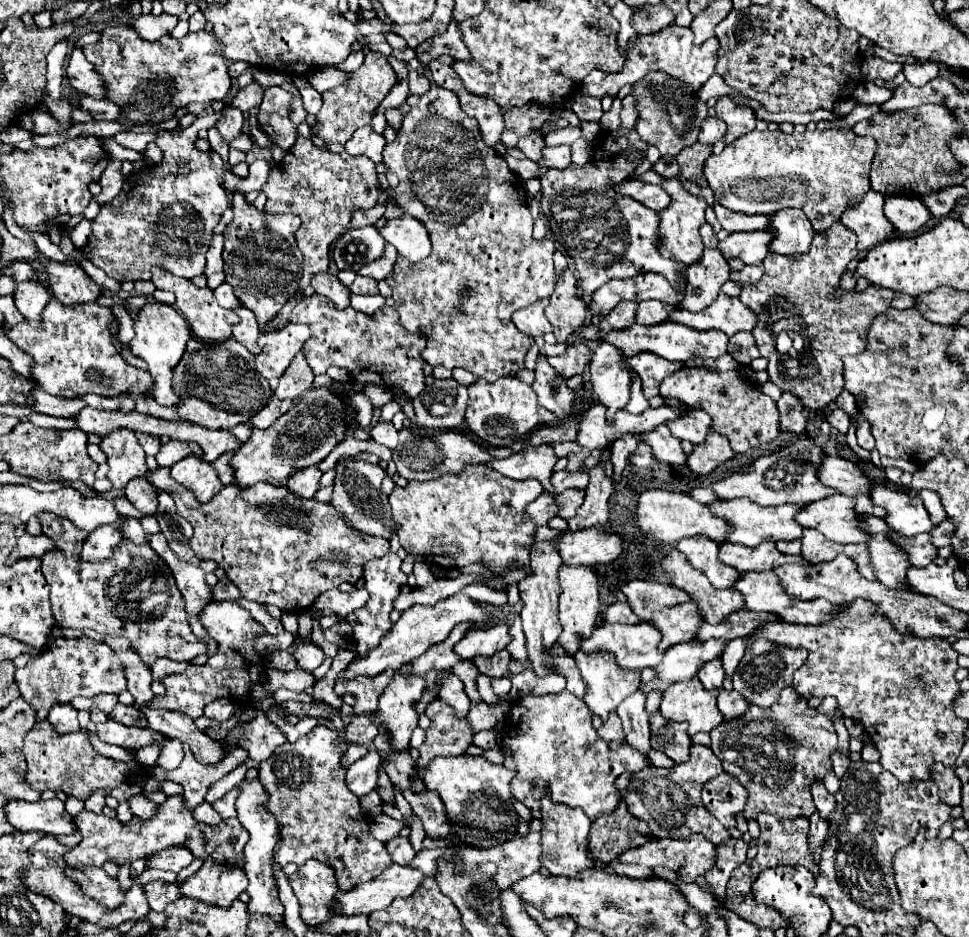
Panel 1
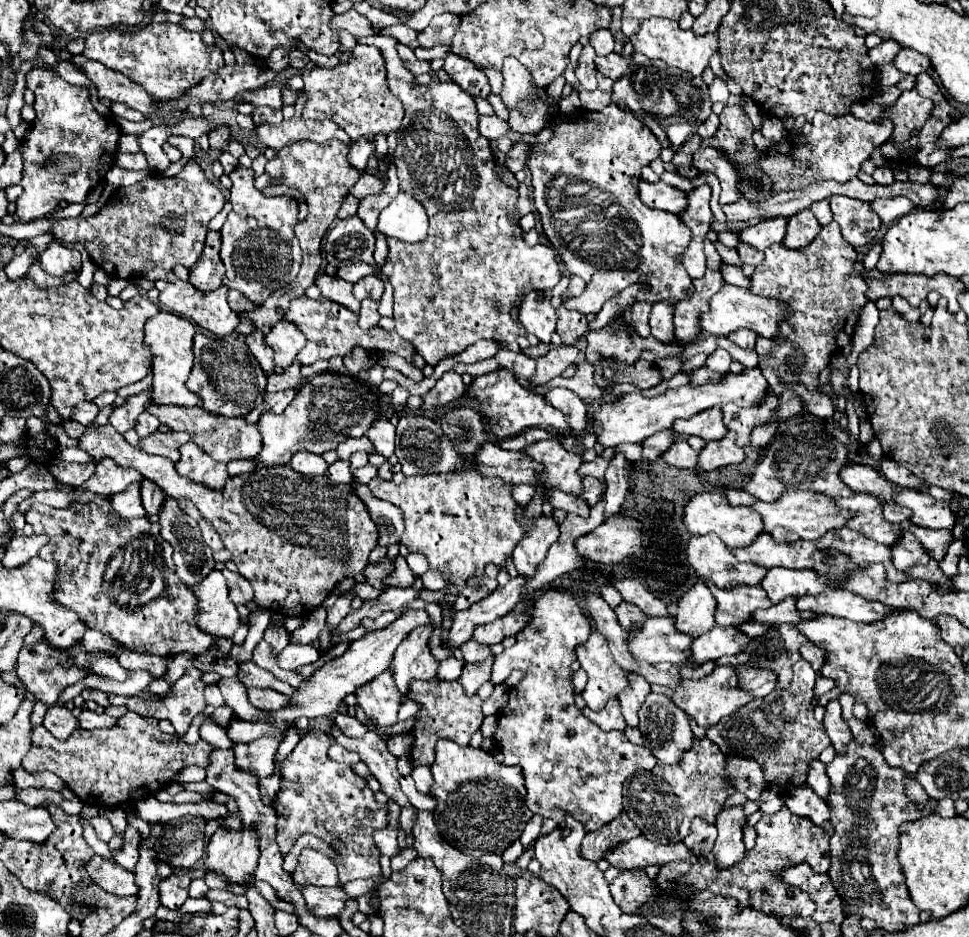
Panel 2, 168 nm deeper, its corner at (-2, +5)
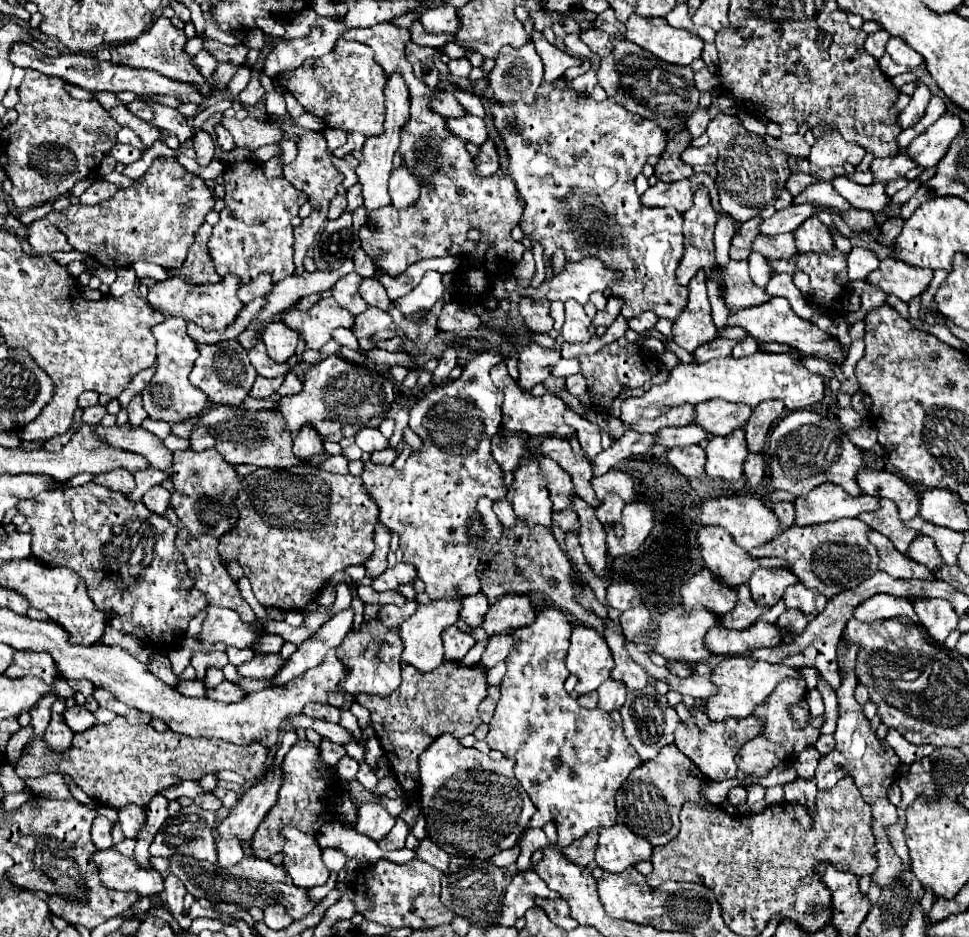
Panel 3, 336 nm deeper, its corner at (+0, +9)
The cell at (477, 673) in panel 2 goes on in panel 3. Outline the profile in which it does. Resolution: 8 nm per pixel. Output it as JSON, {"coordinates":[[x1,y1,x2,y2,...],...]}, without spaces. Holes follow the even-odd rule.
{"coordinates":[[496,634,496,636,492,636,490,642,488,642,488,646,486,646,486,652,482,654,480,664,482,664,486,670,490,670,490,668,496,666,498,662,502,662,502,660,508,656,508,652,510,652,512,642,514,642,514,640,512,640,510,634]]}

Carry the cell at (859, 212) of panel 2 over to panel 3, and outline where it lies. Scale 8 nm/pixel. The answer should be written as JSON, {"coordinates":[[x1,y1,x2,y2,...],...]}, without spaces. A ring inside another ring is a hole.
{"coordinates":[[816,182,816,184,810,184,804,188,804,192,800,196,794,198,794,204,804,204,804,202,810,202,810,204,816,204,816,206,824,206,824,208,830,208,832,212,832,222,836,224,838,232,846,238,852,238,854,236,854,230,844,222,844,216,842,212,850,210,852,206,846,202,846,198,842,198,834,186,830,182]]}

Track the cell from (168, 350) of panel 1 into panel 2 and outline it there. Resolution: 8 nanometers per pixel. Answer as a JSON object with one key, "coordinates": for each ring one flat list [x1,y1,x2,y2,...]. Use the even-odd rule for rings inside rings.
{"coordinates":[[160,312,152,320,146,322,146,344,150,346,154,354,152,372,154,372,154,384,152,384,152,402,154,404,174,404,174,406,198,406,202,400,198,394,190,392,186,388,188,374,192,370,194,354,192,354,192,338,194,338,194,326,172,312]]}

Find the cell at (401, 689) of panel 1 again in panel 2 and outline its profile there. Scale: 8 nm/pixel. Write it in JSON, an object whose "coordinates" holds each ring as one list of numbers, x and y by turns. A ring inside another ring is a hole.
{"coordinates":[[434,626,414,628,402,640,394,654,390,668,394,672,394,680,402,696,406,696,412,678,434,678,438,672,438,660,430,652,432,632]]}

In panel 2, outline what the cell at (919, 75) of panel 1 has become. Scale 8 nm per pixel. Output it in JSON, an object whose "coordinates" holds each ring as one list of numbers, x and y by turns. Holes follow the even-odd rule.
{"coordinates":[[902,48,894,58,894,66,904,74,922,74,930,68,930,60,910,48]]}

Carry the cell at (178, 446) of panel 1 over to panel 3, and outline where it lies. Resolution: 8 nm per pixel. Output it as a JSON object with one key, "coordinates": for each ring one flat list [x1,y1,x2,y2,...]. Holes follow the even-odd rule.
{"coordinates":[[130,424,124,426,114,426,114,428,102,428,98,426,96,432,108,442,110,446,130,450,136,454,144,454,154,468,168,472,168,478,172,478,170,468,172,468,172,450,168,450,162,442,162,438,154,436,152,432,144,430,142,426,134,428]]}

